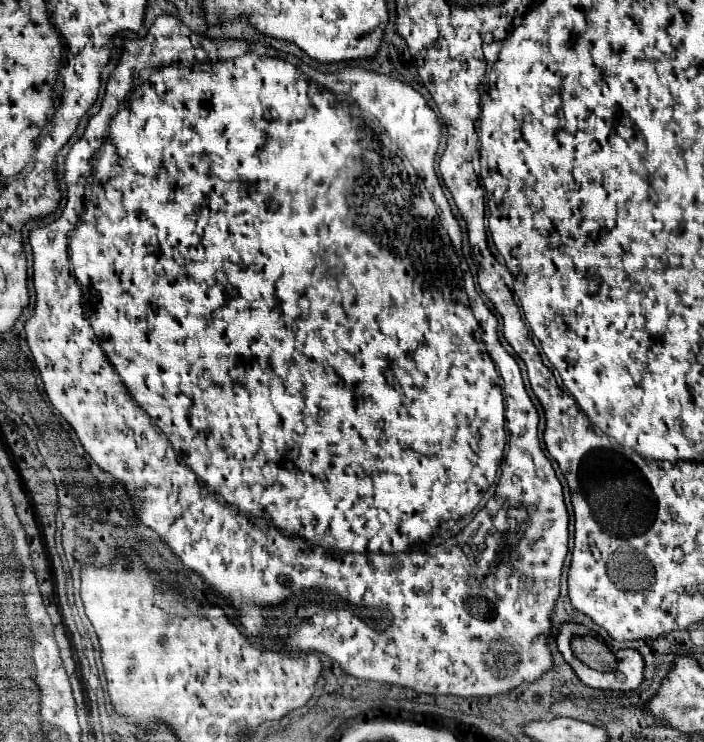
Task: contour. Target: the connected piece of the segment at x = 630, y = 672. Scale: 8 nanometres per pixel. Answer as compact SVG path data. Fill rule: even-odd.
M612 649L616 655L616 669L614 671L594 671L580 663L576 657L564 657L566 663L574 669L574 673L580 677L580 681L594 689L620 689L630 691L636 689L642 683L644 677L644 661L638 651L634 649Z

